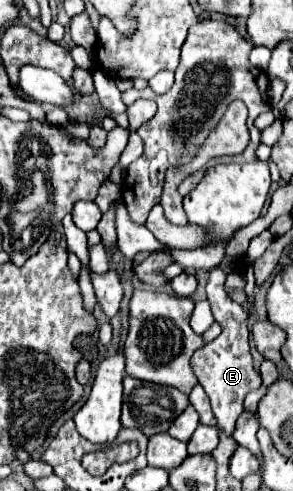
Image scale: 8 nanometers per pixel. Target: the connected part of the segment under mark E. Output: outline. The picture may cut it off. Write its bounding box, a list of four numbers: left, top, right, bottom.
[191,267,263,435]

